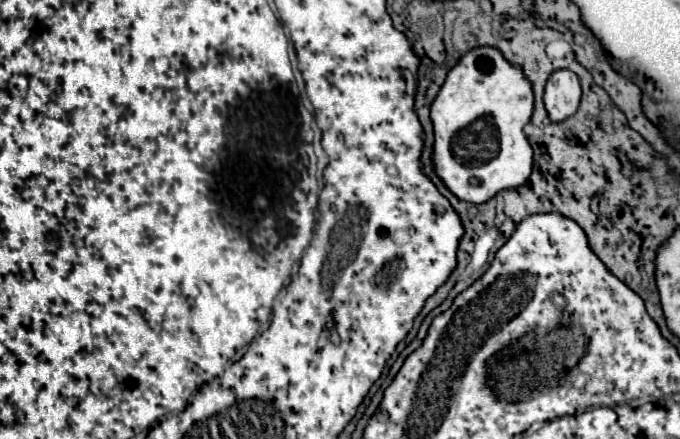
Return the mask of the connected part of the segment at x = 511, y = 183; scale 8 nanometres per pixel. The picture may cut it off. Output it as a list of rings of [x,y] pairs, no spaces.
[[[474,47],[470,49],[466,55],[460,57],[460,61],[450,69],[448,77],[446,77],[446,83],[442,85],[440,93],[436,95],[434,103],[432,103],[432,109],[430,109],[430,119],[434,123],[434,163],[436,163],[436,173],[442,177],[442,181],[446,183],[446,187],[458,197],[458,199],[464,199],[464,201],[470,201],[470,203],[484,203],[488,201],[492,195],[504,191],[504,189],[512,189],[512,187],[518,187],[522,185],[530,171],[532,171],[532,145],[524,133],[524,127],[530,123],[530,117],[532,117],[532,111],[534,111],[534,91],[532,91],[532,83],[530,79],[524,75],[522,67],[518,65],[512,65],[510,61],[504,59],[504,55],[496,49],[496,47]]]

